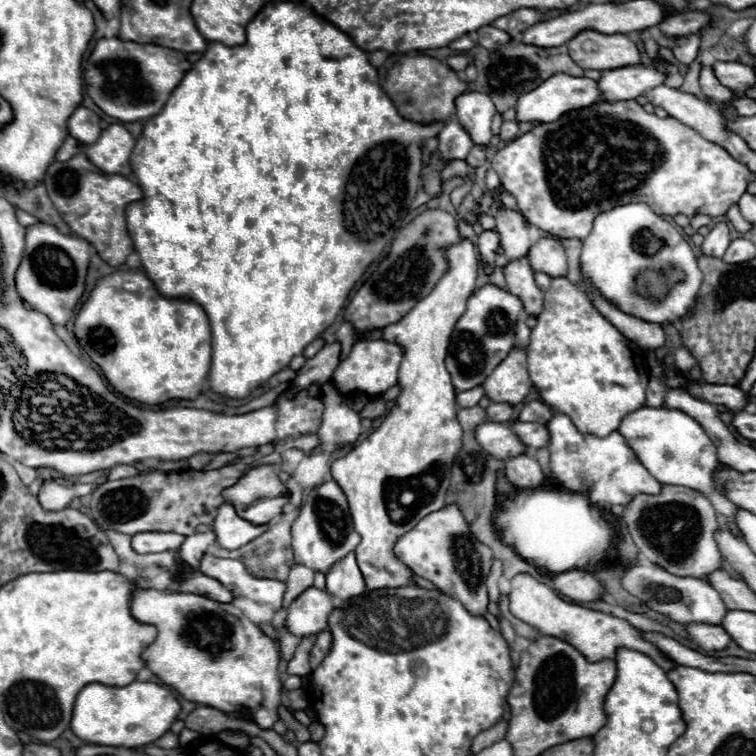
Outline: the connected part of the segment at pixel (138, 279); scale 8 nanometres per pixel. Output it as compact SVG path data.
M117 270L99 278L75 318L75 336L119 394L147 406L157 406L171 398L195 400L209 374L211 328L205 310L187 298L161 296L143 270Z

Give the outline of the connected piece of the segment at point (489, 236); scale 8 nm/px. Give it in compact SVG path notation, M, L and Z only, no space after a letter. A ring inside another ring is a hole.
M483 232L479 236L479 254L481 254L481 264L485 274L493 274L495 270L495 254L499 250L499 234L497 232Z

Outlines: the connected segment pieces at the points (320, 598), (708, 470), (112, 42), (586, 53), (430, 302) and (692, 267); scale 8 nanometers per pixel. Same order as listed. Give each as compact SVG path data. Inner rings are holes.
M307 588L289 608L287 614L287 628L295 634L295 636L315 636L319 632L323 632L327 628L327 620L329 614L333 612L333 604L331 604L331 594L327 590L319 590L319 588Z
M641 406L639 410L623 418L619 432L627 438L631 448L635 448L635 454L639 456L641 464L651 472L651 476L655 476L661 484L679 484L701 492L713 504L717 514L723 516L725 528L737 538L741 538L741 532L735 524L735 514L739 510L737 504L733 504L723 494L723 490L717 490L719 486L715 482L715 472L721 466L717 458L717 448L697 420L693 420L681 410L669 410L665 406Z
M101 38L87 62L87 94L107 116L121 122L147 120L159 114L167 96L171 96L171 88L175 88L183 78L183 72L191 68L191 62L181 52L171 52L157 44L135 44L121 38Z
M583 30L567 42L569 56L583 70L613 70L633 66L641 62L637 44L625 34L601 34L595 30Z
M461 240L459 244L453 244L447 250L447 260L449 260L449 272L437 282L433 292L423 300L419 300L403 320L381 330L383 340L403 348L403 360L401 360L399 382L397 382L401 392L395 400L395 406L383 418L379 428L375 428L365 440L357 442L343 458L337 458L331 464L333 480L343 488L349 502L355 530L361 536L361 542L355 548L355 556L357 556L357 566L365 578L367 590L399 588L399 586L413 584L411 570L403 562L395 560L391 548L395 540L403 536L407 530L411 530L423 516L439 510L445 504L445 486L441 484L441 480L451 480L451 466L457 454L461 452L461 444L463 444L461 442L463 430L461 424L457 422L455 388L451 384L449 372L445 370L445 354L455 322L465 312L465 302L473 294L479 258L475 246L469 240Z
M625 204L609 212L601 212L593 222L591 234L583 240L579 260L581 260L581 272L585 280L607 302L611 302L615 308L619 308L621 312L629 316L635 316L659 326L673 324L679 318L687 316L703 284L703 274L697 266L697 258L689 242L663 216L651 212L647 204ZM669 266L677 266L685 274L685 280L673 284L665 300L657 302L657 300L637 296L635 278L643 270L669 268Z

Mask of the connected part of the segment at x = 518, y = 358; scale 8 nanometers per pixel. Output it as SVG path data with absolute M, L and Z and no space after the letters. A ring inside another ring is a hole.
M517 346L483 382L483 390L491 402L507 402L507 404L523 402L531 386L533 384L527 374L527 350Z

